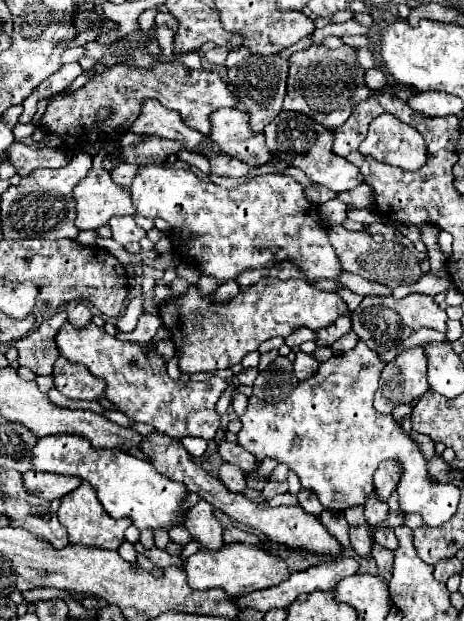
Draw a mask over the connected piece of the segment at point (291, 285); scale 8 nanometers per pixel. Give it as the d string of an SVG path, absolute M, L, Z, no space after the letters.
M261 278L259 284L239 292L239 296L235 296L227 304L215 304L207 296L201 296L197 286L189 286L185 296L169 300L159 308L159 316L169 328L171 340L175 342L179 354L179 368L183 374L231 368L269 338L285 338L299 326L315 326L311 330L321 330L331 326L339 316L349 314L351 312L339 294L319 290L313 284L299 278Z

